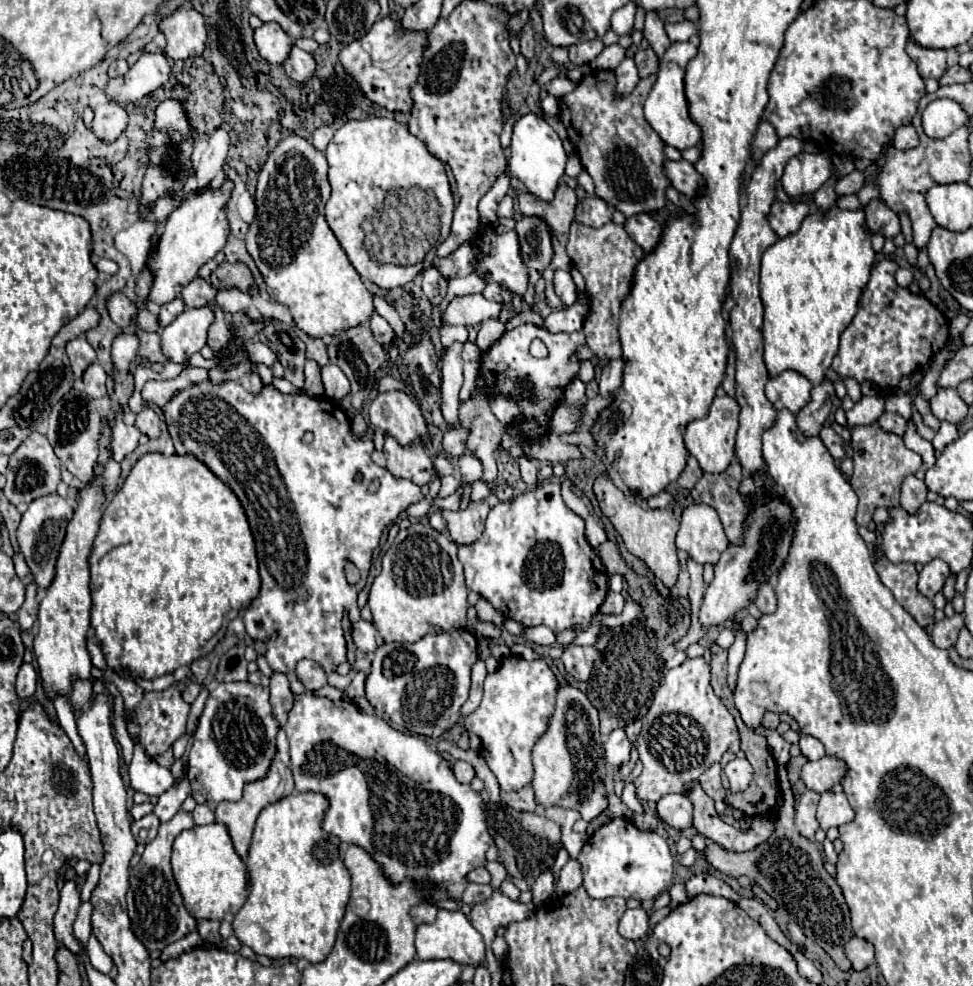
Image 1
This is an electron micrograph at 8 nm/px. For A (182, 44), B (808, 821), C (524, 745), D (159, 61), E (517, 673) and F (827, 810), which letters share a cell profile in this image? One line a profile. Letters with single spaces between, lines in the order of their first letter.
A
B
C E
D
F

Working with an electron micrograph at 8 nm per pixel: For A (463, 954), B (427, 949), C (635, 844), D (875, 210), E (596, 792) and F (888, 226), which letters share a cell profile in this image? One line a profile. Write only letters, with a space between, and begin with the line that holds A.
A B
C
D F
E

